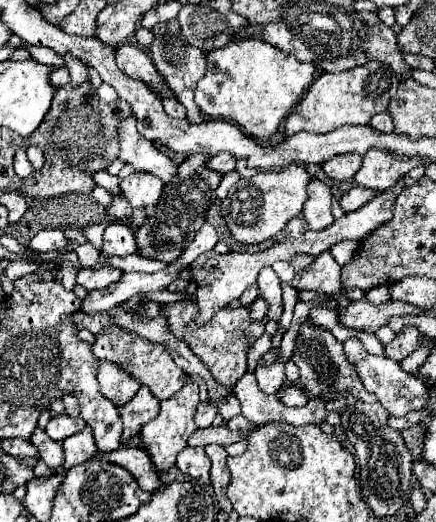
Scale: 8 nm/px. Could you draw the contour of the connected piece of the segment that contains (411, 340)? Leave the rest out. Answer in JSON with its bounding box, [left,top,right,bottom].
[385,326,419,362]

